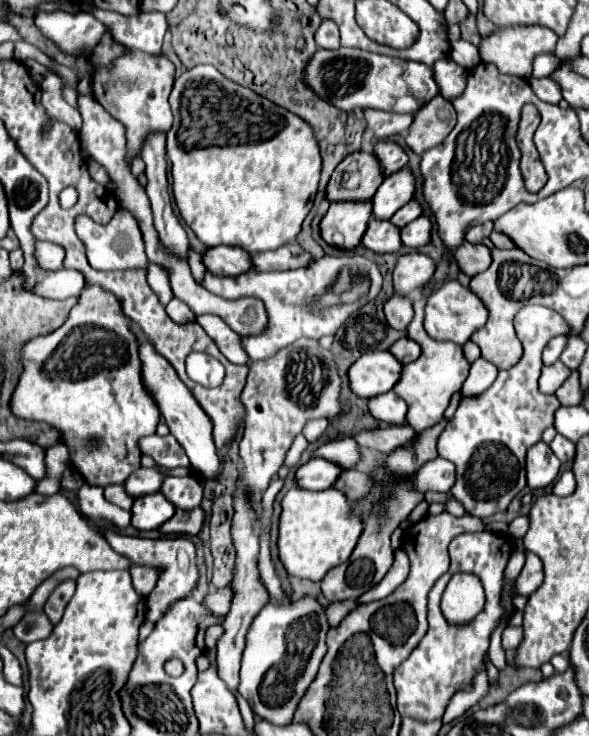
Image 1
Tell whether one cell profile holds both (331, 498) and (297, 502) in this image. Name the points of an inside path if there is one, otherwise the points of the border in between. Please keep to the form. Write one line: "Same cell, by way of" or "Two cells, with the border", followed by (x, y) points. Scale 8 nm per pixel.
Same cell, by way of (317, 512)

